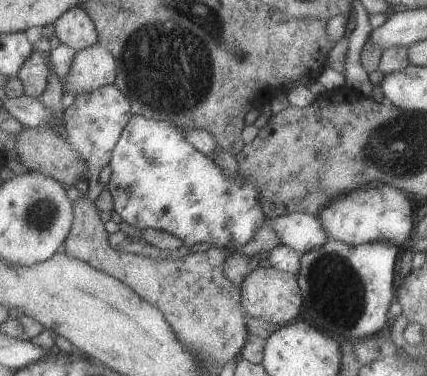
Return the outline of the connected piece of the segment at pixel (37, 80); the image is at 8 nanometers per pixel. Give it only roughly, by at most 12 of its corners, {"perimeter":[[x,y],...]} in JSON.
{"perimeter":[[34,50],[18,76],[26,96],[46,92],[50,66],[40,50]]}

